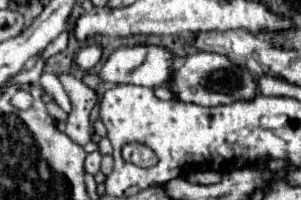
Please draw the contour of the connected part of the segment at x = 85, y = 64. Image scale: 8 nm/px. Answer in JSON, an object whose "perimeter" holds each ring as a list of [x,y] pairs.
{"perimeter":[[[87,44],[87,46],[83,46],[75,54],[73,68],[89,72],[89,70],[93,70],[101,62],[101,56],[103,56],[103,46],[101,44]]]}

